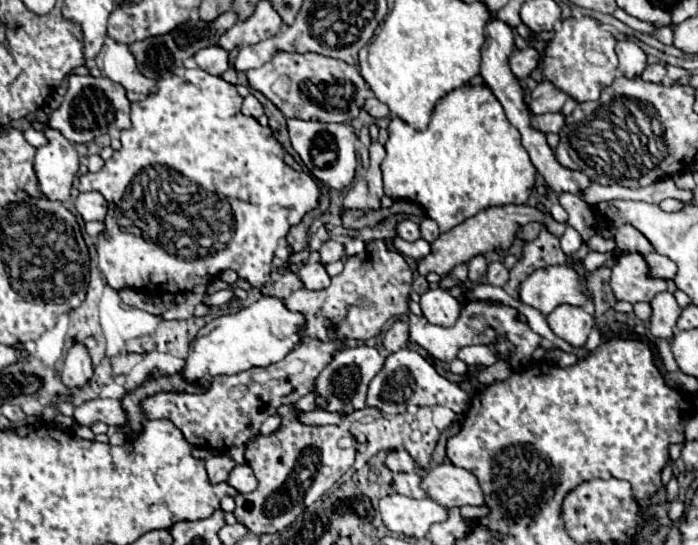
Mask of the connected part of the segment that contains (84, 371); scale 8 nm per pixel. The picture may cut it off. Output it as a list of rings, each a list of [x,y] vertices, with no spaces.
[[[75,343],[67,357],[65,357],[65,365],[61,371],[61,381],[69,387],[69,389],[79,389],[83,385],[87,385],[93,377],[93,367],[91,367],[91,357],[87,353],[87,349],[79,343]]]

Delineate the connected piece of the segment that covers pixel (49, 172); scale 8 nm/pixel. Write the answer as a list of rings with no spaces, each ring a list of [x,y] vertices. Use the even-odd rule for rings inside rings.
[[[35,123],[35,129],[43,129],[49,143],[37,149],[35,175],[41,193],[53,201],[67,201],[71,197],[71,183],[79,169],[75,145],[69,143],[59,131],[49,125]]]

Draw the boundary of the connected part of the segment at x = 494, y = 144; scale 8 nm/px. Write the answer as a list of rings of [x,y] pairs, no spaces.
[[[463,85],[439,99],[425,131],[415,131],[401,119],[393,117],[385,151],[387,157],[381,163],[385,195],[393,201],[407,199],[419,203],[425,209],[427,217],[431,217],[439,225],[441,233],[451,231],[453,227],[461,225],[465,219],[471,219],[487,207],[525,203],[535,183],[535,167],[521,143],[521,133],[507,121],[501,103],[485,85]]]

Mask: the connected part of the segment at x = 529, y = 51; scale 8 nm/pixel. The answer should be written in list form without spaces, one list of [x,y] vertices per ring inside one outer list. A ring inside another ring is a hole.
[[[527,47],[525,51],[515,49],[513,55],[509,57],[509,67],[515,75],[515,79],[525,79],[529,77],[529,73],[539,65],[539,51],[533,47]]]

